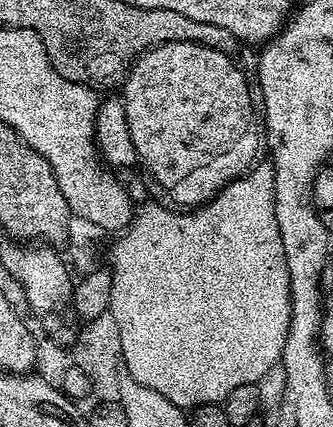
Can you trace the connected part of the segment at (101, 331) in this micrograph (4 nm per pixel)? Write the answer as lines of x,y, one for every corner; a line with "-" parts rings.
104,312
98,317
89,320
78,339
76,347
73,349
70,358
67,353
58,348
61,346
50,345
39,346
37,348
37,370
44,378
61,378
64,370
64,362
69,362
86,371
92,383
91,398
99,403
120,403
123,400
124,379
132,375
126,369
125,359
122,357
121,331
118,323
114,320
112,312

